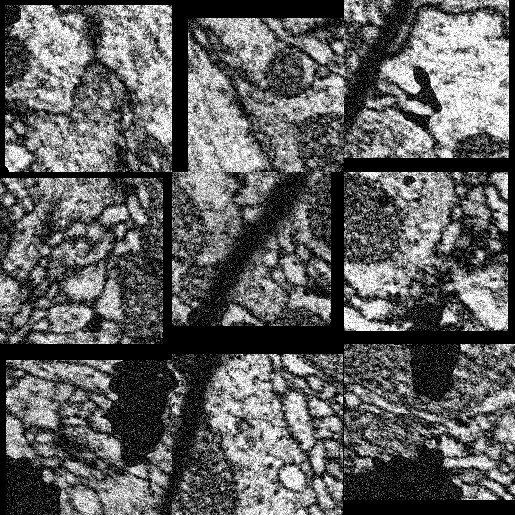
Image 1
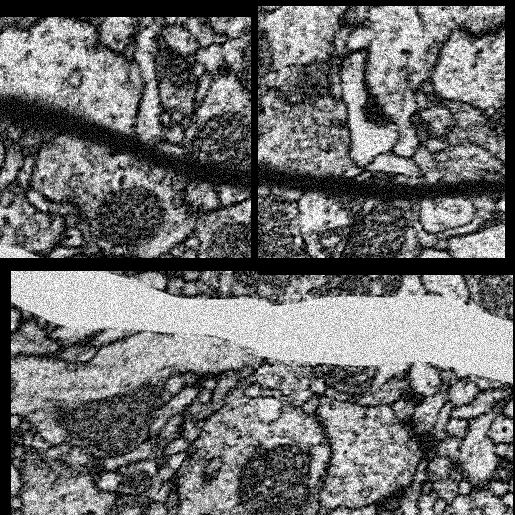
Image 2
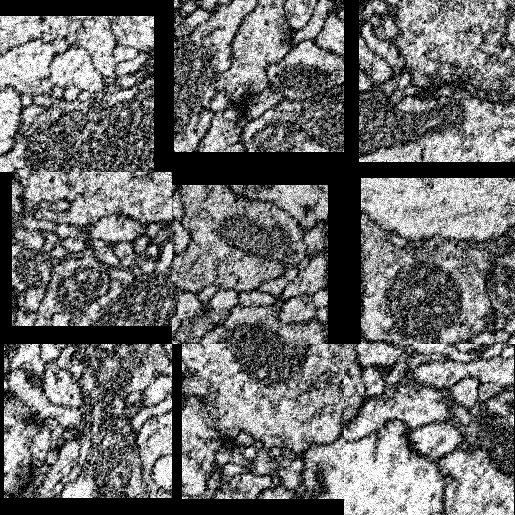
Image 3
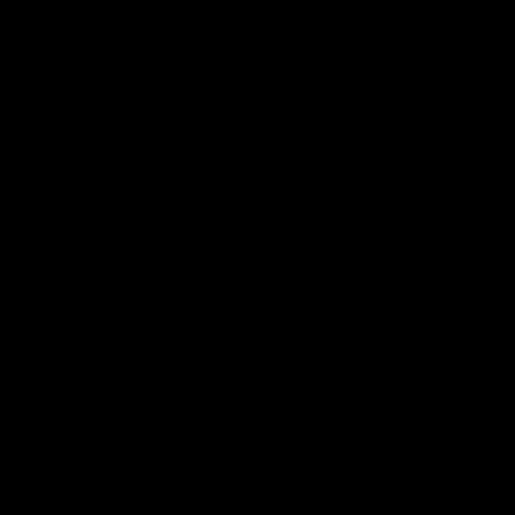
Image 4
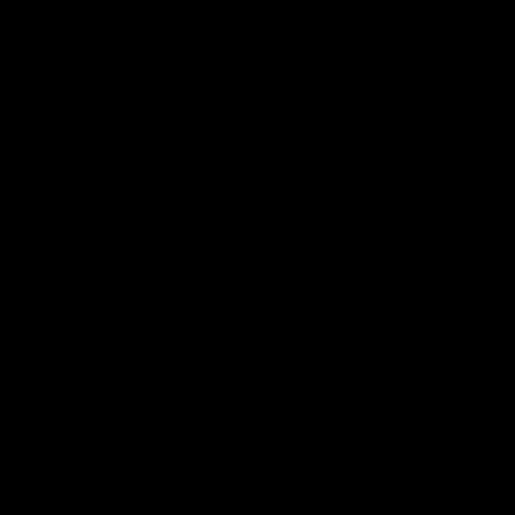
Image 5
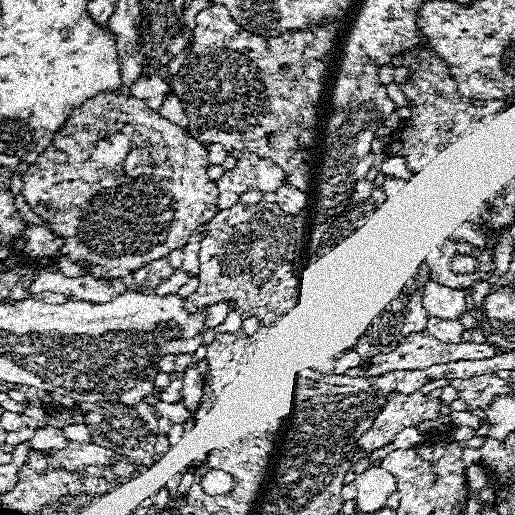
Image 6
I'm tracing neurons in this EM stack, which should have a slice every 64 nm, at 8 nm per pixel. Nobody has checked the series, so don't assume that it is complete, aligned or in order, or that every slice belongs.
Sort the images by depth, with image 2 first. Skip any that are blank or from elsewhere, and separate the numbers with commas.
2, 6, 1, 3

